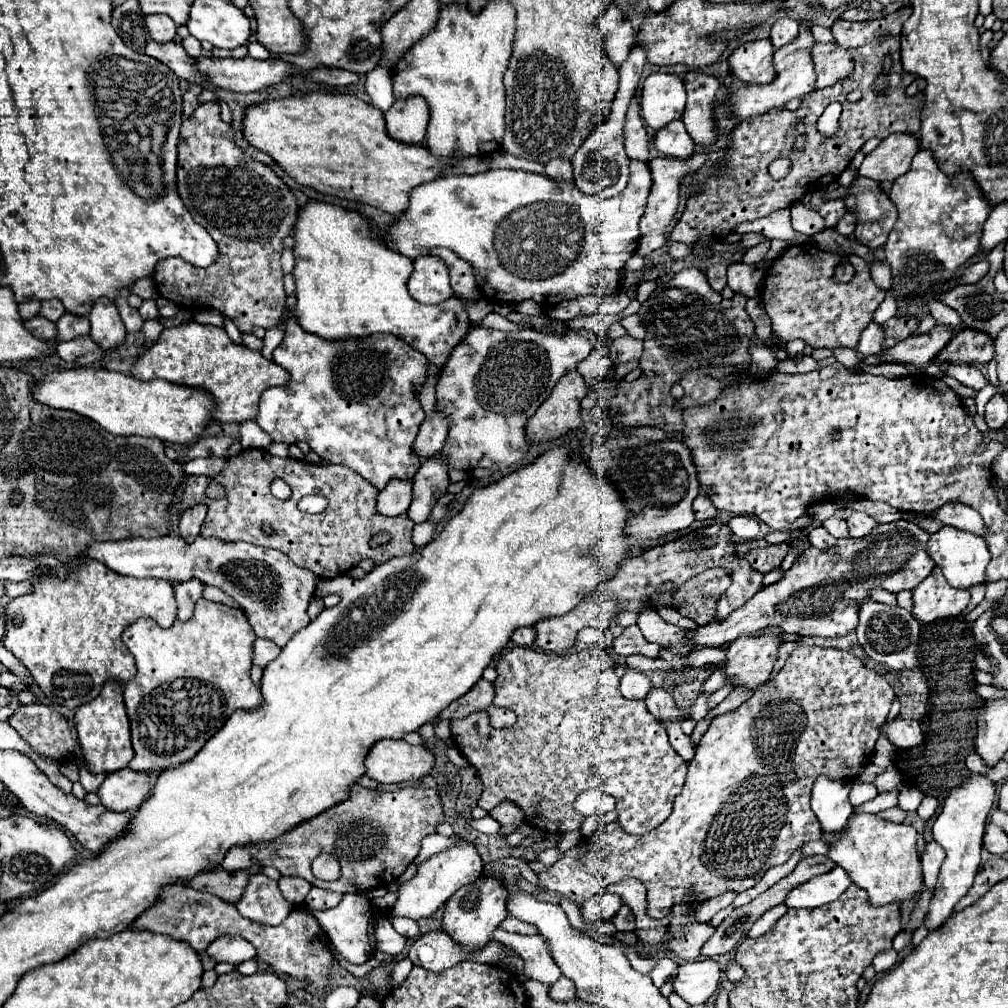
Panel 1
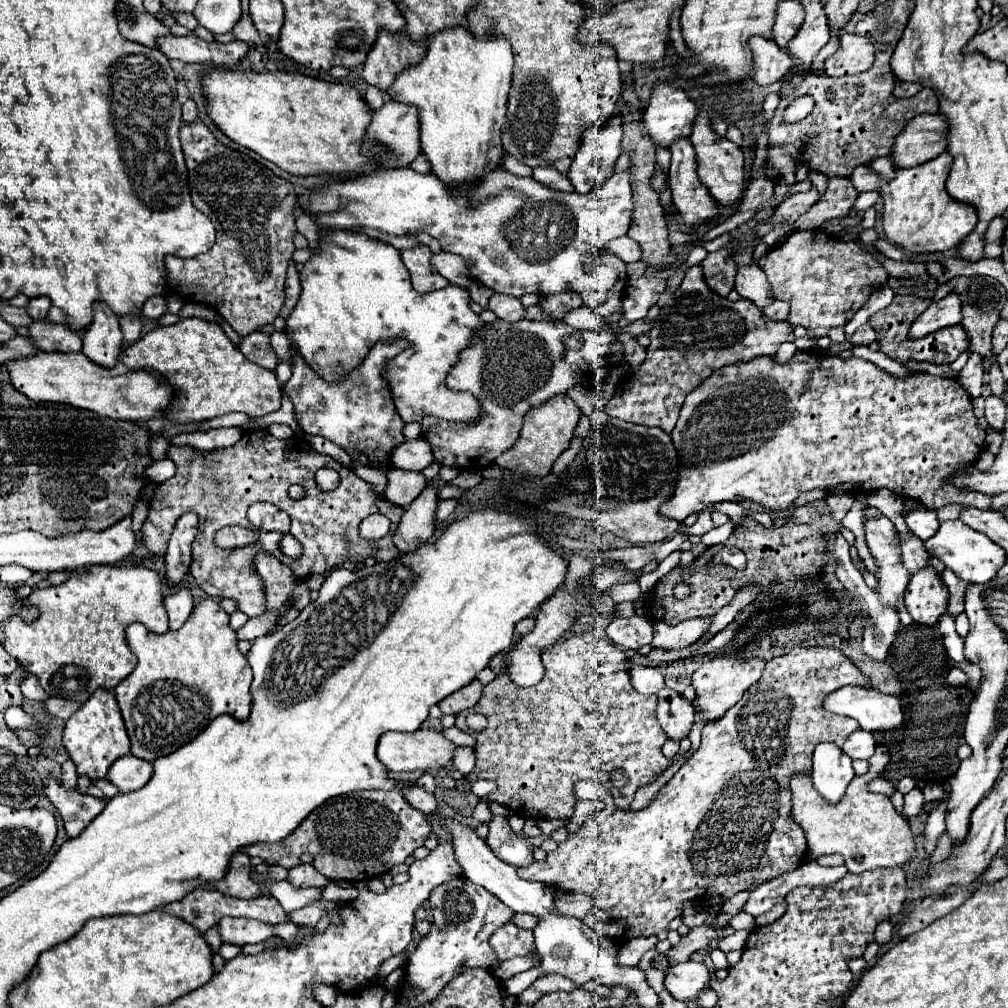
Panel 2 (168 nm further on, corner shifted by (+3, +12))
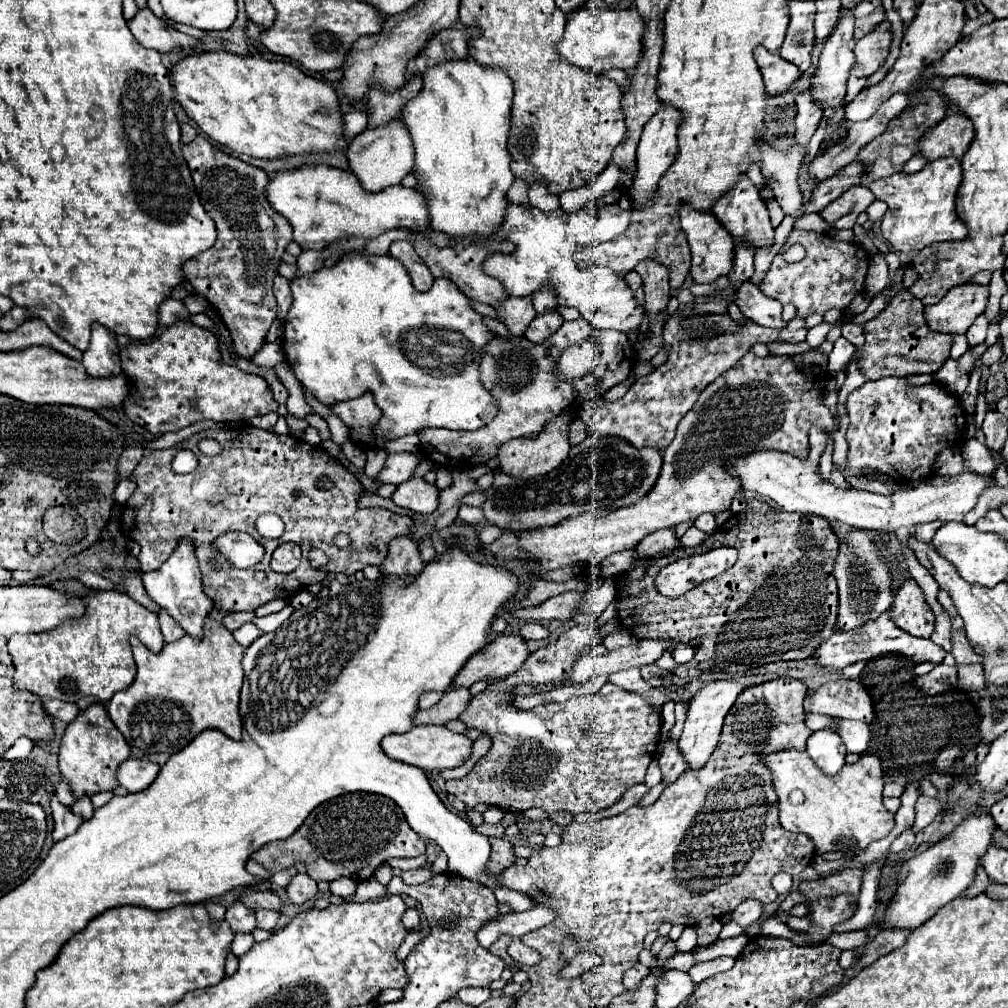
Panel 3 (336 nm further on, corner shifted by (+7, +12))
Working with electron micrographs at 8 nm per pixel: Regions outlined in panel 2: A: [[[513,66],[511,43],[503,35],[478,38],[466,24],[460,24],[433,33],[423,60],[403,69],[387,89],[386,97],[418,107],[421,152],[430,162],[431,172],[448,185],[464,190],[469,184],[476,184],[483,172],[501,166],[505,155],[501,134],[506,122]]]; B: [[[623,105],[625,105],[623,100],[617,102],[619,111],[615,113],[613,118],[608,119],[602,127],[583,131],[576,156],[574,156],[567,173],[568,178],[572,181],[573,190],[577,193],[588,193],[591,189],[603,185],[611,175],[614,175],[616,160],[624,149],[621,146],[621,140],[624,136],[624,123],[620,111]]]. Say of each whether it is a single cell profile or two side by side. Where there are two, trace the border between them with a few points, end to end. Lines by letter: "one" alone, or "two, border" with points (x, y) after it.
A: one
B: one

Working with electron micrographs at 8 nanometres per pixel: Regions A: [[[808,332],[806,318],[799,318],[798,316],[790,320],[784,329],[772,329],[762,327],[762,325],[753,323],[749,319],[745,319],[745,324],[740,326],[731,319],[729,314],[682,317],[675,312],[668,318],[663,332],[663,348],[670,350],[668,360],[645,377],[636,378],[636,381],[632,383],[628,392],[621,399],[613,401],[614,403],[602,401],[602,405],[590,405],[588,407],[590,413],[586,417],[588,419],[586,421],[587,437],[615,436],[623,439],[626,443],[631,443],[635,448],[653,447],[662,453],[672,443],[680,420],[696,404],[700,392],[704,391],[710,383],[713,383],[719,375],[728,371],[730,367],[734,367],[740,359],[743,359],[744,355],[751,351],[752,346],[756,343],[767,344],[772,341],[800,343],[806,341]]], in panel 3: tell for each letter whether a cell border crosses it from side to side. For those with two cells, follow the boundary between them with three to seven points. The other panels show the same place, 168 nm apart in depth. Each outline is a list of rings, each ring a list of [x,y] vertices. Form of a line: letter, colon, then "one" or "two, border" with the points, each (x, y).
A: one

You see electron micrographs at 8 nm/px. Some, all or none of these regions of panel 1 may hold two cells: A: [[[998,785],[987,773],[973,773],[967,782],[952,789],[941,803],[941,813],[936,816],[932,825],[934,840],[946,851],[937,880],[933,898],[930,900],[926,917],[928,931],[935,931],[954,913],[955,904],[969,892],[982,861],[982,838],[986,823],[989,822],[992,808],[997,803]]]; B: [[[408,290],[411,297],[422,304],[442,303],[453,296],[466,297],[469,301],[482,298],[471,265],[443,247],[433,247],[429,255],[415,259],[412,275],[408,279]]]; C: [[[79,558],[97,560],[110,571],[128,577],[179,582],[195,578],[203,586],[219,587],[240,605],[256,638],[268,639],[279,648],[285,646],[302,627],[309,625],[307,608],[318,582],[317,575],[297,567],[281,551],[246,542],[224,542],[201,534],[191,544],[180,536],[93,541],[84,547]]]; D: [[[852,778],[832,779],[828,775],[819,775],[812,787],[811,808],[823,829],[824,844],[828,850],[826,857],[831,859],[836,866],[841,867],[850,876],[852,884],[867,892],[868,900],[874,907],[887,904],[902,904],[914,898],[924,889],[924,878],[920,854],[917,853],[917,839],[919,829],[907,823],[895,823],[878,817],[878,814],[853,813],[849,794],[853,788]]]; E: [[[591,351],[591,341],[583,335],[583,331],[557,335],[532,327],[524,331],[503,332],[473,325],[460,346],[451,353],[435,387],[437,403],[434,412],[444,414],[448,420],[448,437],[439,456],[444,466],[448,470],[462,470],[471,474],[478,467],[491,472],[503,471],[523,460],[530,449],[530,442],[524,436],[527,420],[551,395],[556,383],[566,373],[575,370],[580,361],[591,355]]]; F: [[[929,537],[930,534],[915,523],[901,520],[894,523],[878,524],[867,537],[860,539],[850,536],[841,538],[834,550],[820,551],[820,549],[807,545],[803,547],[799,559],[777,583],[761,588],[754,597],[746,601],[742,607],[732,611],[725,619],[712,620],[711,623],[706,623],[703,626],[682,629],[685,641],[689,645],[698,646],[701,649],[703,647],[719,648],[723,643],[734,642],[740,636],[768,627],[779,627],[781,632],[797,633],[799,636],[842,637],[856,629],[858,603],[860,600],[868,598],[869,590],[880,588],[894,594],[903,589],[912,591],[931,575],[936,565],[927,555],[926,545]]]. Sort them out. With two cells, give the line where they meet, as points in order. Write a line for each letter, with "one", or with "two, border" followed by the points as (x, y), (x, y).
A: one
B: two, border (429, 254), (438, 256), (447, 267), (450, 287), (456, 295)
C: one
D: two, border (853, 813), (839, 830), (823, 830)
E: one
F: one

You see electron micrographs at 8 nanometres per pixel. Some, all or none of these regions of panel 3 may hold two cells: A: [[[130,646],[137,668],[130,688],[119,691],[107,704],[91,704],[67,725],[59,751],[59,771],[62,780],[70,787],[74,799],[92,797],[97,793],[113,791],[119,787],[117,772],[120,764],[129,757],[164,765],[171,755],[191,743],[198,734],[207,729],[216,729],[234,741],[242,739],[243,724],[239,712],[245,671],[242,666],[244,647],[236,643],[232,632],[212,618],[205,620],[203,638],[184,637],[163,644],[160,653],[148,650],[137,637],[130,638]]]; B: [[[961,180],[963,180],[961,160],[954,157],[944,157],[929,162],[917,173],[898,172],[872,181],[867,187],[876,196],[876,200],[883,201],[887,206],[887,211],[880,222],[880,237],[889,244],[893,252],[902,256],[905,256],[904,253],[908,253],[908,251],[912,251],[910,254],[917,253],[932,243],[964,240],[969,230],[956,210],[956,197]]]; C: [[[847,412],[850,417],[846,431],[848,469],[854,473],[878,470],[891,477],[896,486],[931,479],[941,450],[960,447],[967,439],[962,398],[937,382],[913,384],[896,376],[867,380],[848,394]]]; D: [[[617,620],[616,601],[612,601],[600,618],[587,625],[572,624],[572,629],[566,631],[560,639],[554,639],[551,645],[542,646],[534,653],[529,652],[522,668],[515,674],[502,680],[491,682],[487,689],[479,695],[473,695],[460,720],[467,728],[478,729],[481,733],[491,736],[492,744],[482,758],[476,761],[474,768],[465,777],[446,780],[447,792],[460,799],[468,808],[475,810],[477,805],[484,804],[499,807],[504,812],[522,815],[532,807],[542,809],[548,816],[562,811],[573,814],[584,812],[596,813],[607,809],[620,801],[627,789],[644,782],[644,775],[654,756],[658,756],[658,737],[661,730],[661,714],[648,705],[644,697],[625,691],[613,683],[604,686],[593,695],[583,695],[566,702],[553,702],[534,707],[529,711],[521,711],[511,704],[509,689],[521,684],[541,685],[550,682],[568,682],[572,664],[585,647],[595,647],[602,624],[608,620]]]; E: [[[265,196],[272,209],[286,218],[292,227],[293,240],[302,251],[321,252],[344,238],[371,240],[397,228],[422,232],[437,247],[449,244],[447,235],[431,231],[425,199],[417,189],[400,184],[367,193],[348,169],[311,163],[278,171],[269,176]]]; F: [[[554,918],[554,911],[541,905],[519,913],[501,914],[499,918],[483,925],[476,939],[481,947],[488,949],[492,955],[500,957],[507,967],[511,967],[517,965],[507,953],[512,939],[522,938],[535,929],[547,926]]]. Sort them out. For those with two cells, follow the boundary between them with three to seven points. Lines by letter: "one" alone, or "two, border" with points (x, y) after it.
A: two, border (105, 704), (104, 707), (108, 718), (123, 736), (130, 749), (131, 756)
B: one
C: one
D: one
E: one
F: two, border (512, 938), (508, 934), (503, 934), (487, 948)

